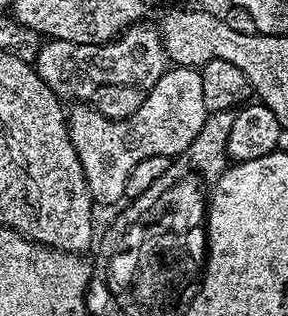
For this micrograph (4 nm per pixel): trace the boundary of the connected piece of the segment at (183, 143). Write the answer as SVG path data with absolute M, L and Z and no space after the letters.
M171 67L163 74L161 80L144 96L141 107L130 119L125 121L109 121L90 104L79 103L70 110L66 118L67 130L71 136L73 147L77 151L77 159L81 159L81 171L85 171L85 183L91 192L92 202L111 205L114 201L126 198L125 185L133 167L144 162L149 156L167 156L174 159L178 153L183 153L193 139L197 139L197 131L207 118L205 95L201 93L201 75L195 67Z

